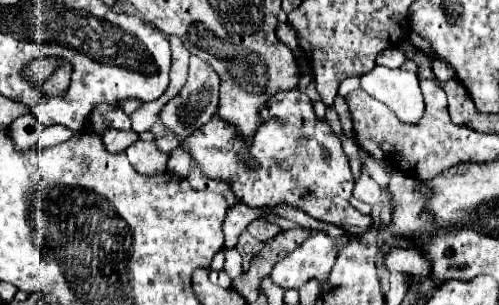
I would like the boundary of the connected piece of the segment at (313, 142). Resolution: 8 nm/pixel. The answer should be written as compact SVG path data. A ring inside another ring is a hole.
M298 88L276 92L260 108L260 118L262 124L256 128L250 144L244 144L238 138L236 126L214 116L208 124L184 138L180 146L208 178L228 182L238 202L250 208L288 204L322 222L340 226L346 232L362 234L368 230L372 218L362 216L350 204L354 176L340 146L340 138L332 132L326 120L320 120L314 114L310 98ZM276 116L284 118L284 124L272 120Z

